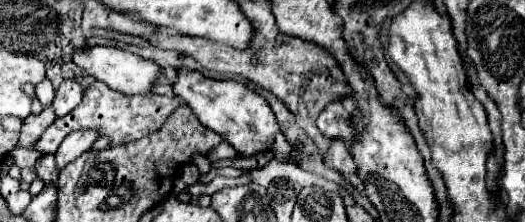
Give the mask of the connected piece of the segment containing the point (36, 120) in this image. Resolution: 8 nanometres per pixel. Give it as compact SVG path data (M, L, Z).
M51 107L43 109L39 115L29 115L25 121L23 121L23 127L21 127L21 137L19 137L19 143L17 147L27 147L27 149L33 149L33 145L41 139L43 131L55 121L55 113Z

